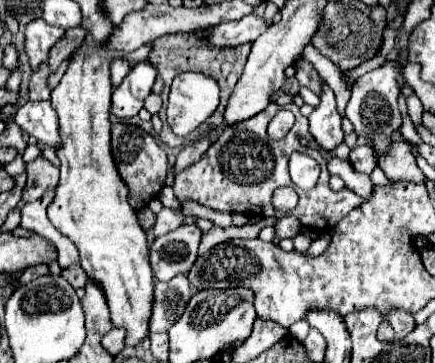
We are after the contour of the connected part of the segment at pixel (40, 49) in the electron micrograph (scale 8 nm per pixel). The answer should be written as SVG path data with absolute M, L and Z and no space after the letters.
M35 20L27 24L25 30L25 52L29 56L29 64L33 70L39 70L43 62L49 60L49 50L65 36L65 30L59 26L51 26L43 20Z

